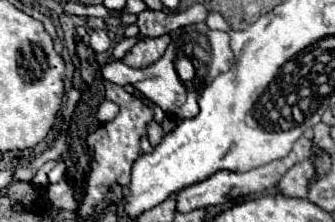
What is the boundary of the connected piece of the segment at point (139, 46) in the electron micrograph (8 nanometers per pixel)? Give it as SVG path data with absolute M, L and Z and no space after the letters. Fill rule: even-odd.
M159 36L159 38L143 38L139 40L121 60L123 64L131 66L131 68L143 68L149 66L151 62L157 62L165 48L169 44L169 36Z

